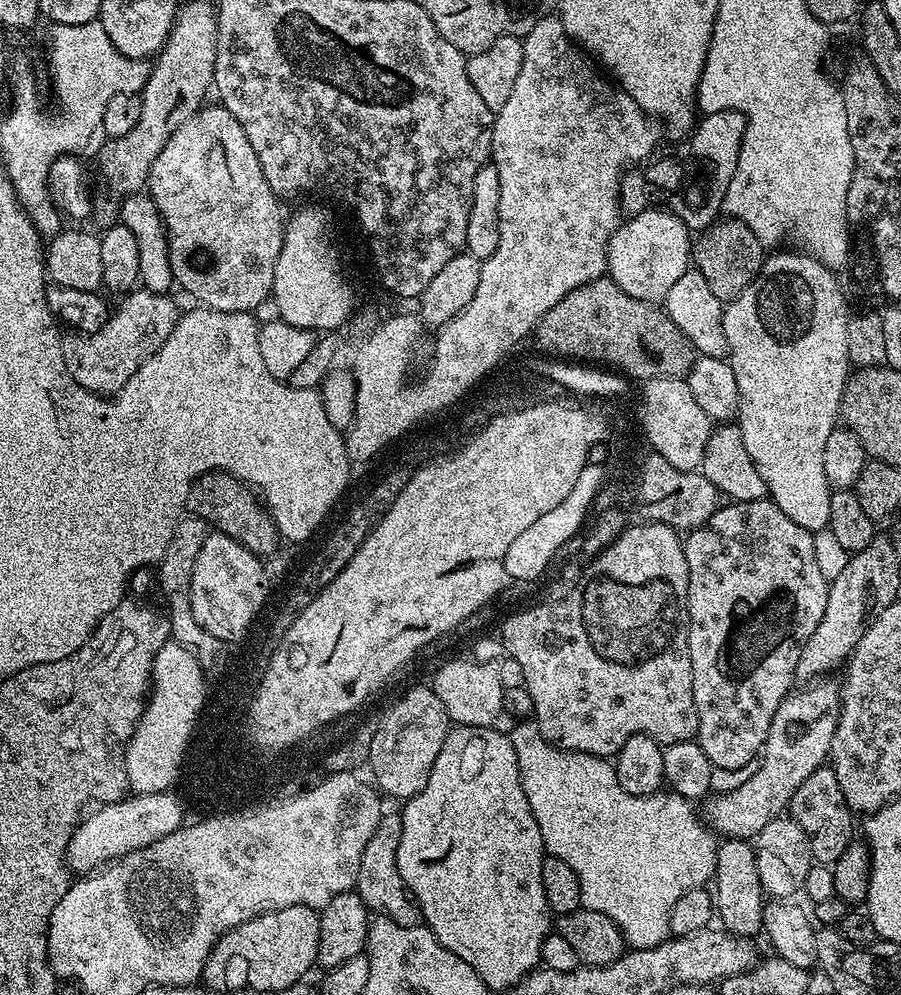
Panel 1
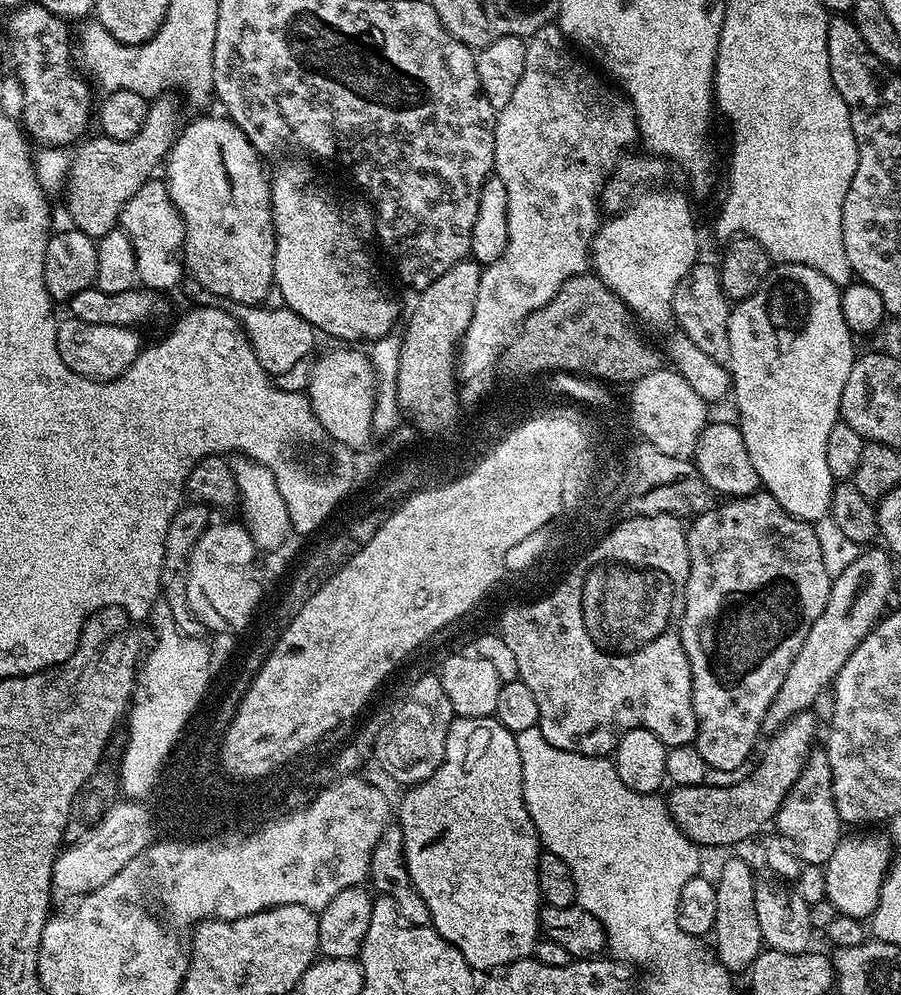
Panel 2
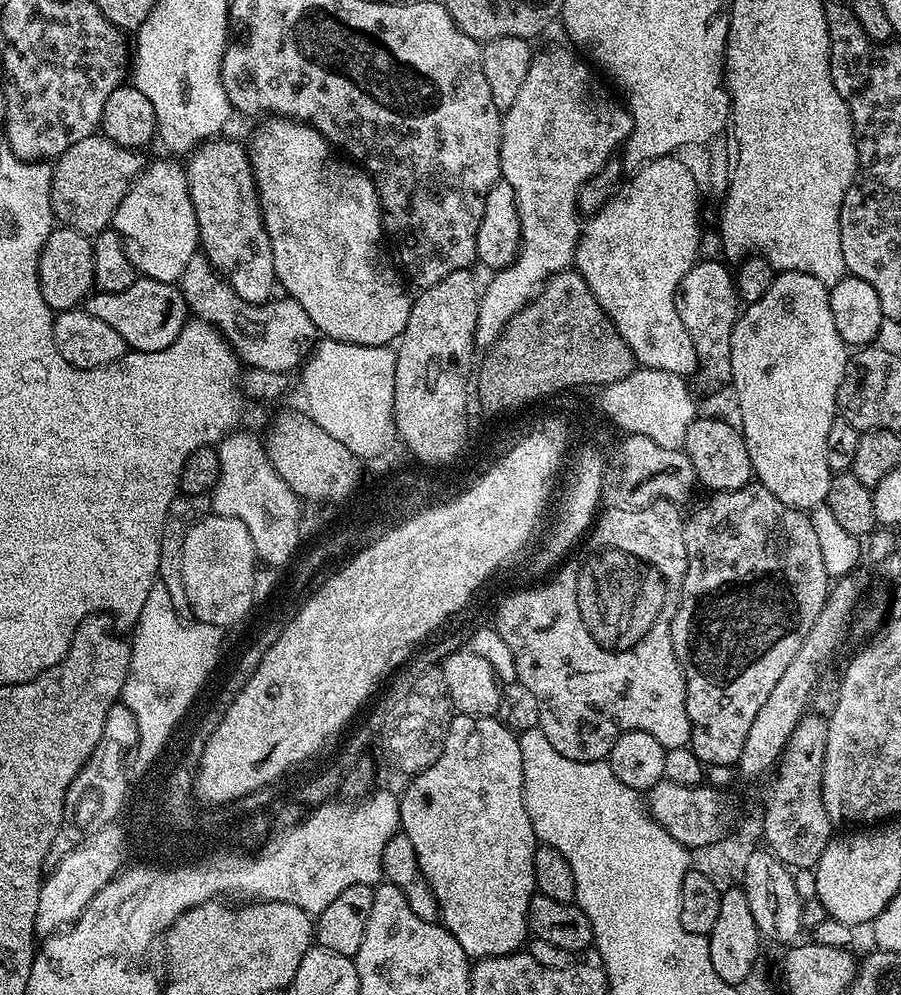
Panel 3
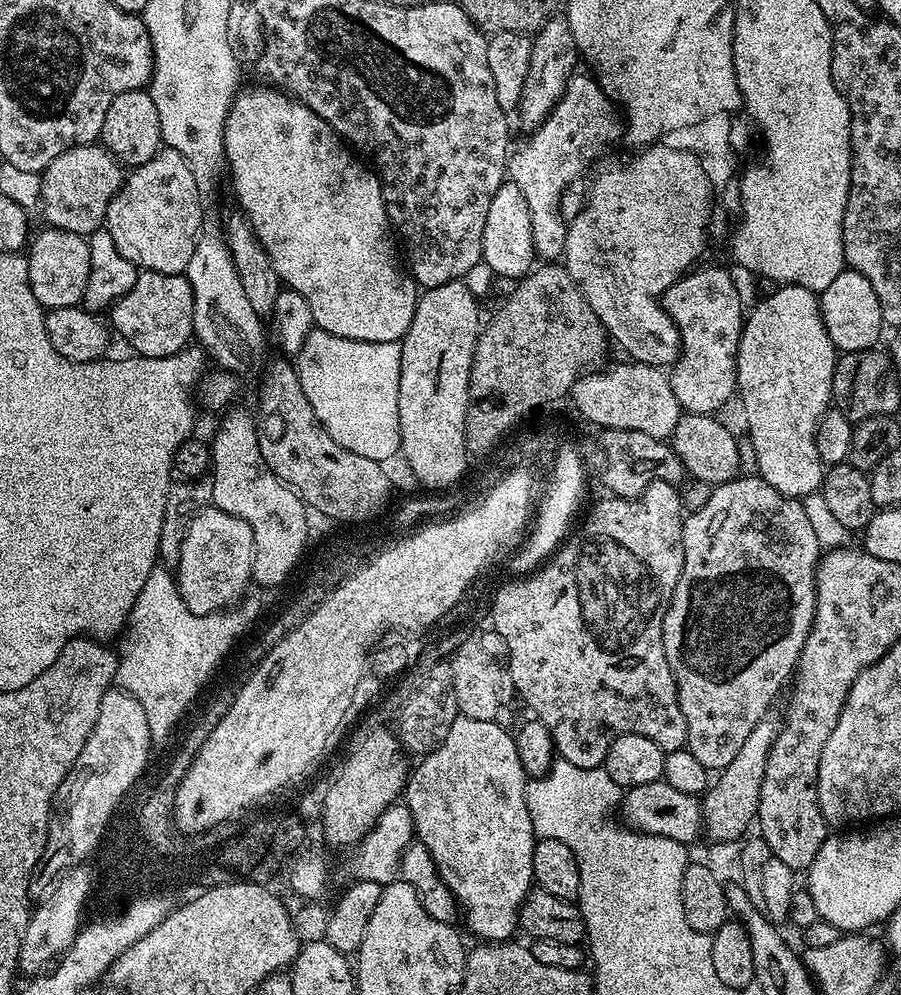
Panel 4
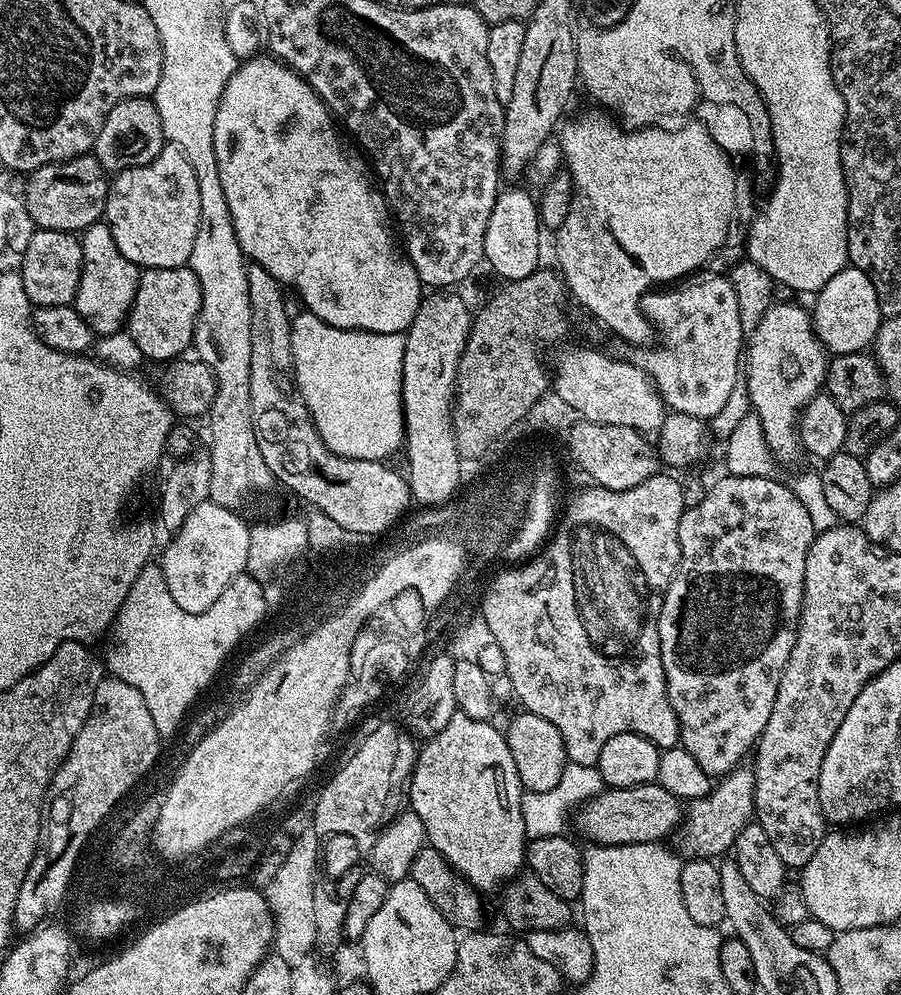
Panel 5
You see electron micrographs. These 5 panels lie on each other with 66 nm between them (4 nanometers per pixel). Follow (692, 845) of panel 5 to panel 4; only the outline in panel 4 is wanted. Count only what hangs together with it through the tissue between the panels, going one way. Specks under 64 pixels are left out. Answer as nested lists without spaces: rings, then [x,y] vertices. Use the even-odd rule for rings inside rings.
[[[775,715],[763,716],[750,730],[742,750],[738,750],[738,758],[730,762],[730,766],[719,769],[720,776],[711,781],[710,787],[703,793],[703,831],[715,843],[730,843],[739,841],[745,835],[744,831],[757,819],[756,811],[760,805],[762,794],[762,778],[766,778],[766,760],[770,758],[770,750],[780,733],[781,721]]]

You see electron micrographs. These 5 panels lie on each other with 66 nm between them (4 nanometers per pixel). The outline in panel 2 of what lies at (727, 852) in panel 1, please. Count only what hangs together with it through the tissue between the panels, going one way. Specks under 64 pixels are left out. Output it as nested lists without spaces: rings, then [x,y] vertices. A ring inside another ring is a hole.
[[[730,858],[722,869],[720,880],[715,883],[718,894],[718,914],[714,914],[715,926],[710,933],[711,939],[716,939],[714,956],[721,968],[727,968],[729,973],[743,973],[754,958],[765,947],[762,938],[762,926],[758,926],[758,913],[754,910],[754,894],[758,876],[752,873],[752,868],[744,860]]]

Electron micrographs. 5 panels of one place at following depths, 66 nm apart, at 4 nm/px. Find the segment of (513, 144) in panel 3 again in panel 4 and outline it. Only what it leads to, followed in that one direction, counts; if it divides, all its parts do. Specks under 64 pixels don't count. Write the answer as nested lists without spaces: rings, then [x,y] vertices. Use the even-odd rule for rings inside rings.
[[[573,75],[569,80],[566,90],[561,94],[560,100],[552,109],[550,114],[541,122],[537,128],[527,133],[528,137],[520,145],[511,149],[506,176],[511,183],[522,190],[526,198],[526,206],[530,206],[530,226],[534,232],[534,246],[536,255],[541,261],[552,262],[563,257],[564,243],[568,233],[568,225],[560,213],[560,199],[562,190],[566,188],[571,180],[581,175],[580,171],[603,150],[607,144],[612,144],[621,139],[621,113],[614,103],[613,97],[609,96],[600,86],[600,81],[591,75]]]

